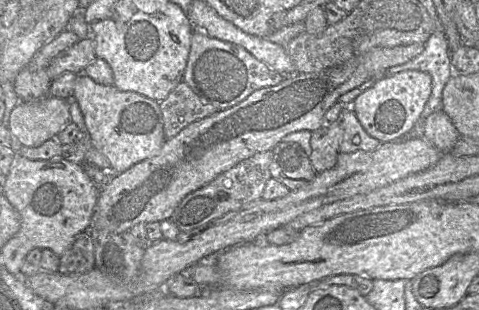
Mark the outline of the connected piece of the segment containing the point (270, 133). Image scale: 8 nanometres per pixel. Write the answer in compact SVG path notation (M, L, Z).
M425 44L373 48L340 66L319 72L285 76L280 84L258 89L237 105L189 124L176 136L166 139L157 155L136 163L122 173L110 176L109 182L98 192L90 229L102 229L121 234L128 232L138 223L169 220L186 195L203 187L221 173L256 153L272 150L284 136L290 133L318 130L323 125L323 118L328 109L337 103L343 94L370 79L384 78L386 70L390 67L405 64L424 50Z

